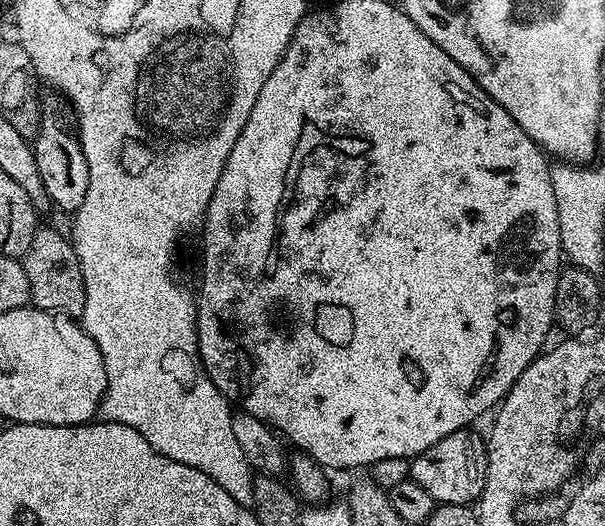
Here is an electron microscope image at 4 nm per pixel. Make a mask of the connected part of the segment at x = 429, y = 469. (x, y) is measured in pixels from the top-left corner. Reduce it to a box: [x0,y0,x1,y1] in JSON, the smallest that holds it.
[410,428,487,505]

